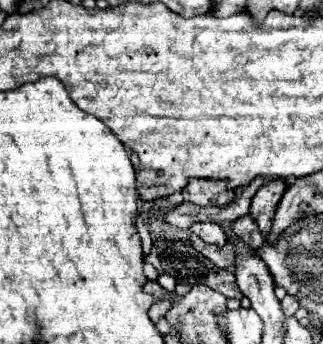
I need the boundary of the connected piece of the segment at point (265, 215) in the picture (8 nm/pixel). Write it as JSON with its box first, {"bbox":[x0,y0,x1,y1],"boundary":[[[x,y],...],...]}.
{"bbox":[250,181,286,237],"boundary":[[[272,181],[264,187],[258,189],[258,193],[252,197],[252,207],[250,207],[250,217],[258,223],[260,233],[266,237],[272,227],[274,211],[282,199],[282,193],[286,191],[284,181]]]}

